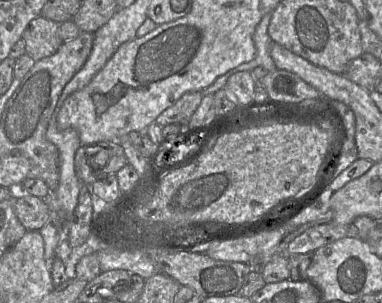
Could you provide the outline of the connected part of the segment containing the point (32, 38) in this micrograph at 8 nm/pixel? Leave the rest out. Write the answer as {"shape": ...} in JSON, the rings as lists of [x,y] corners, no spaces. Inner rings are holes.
{"shape":[[[43,16],[29,23],[22,39],[25,42],[26,54],[35,61],[55,54],[63,43],[59,36],[59,24]]]}

